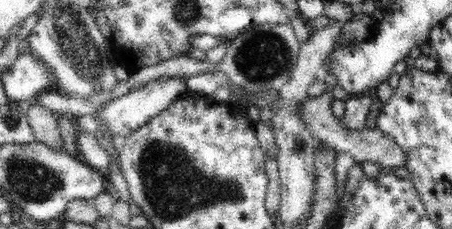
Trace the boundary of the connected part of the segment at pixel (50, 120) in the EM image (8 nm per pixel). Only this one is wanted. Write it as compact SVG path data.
M37 104L30 105L27 110L27 121L31 124L35 141L53 150L64 145L58 117L59 114L54 114Z

